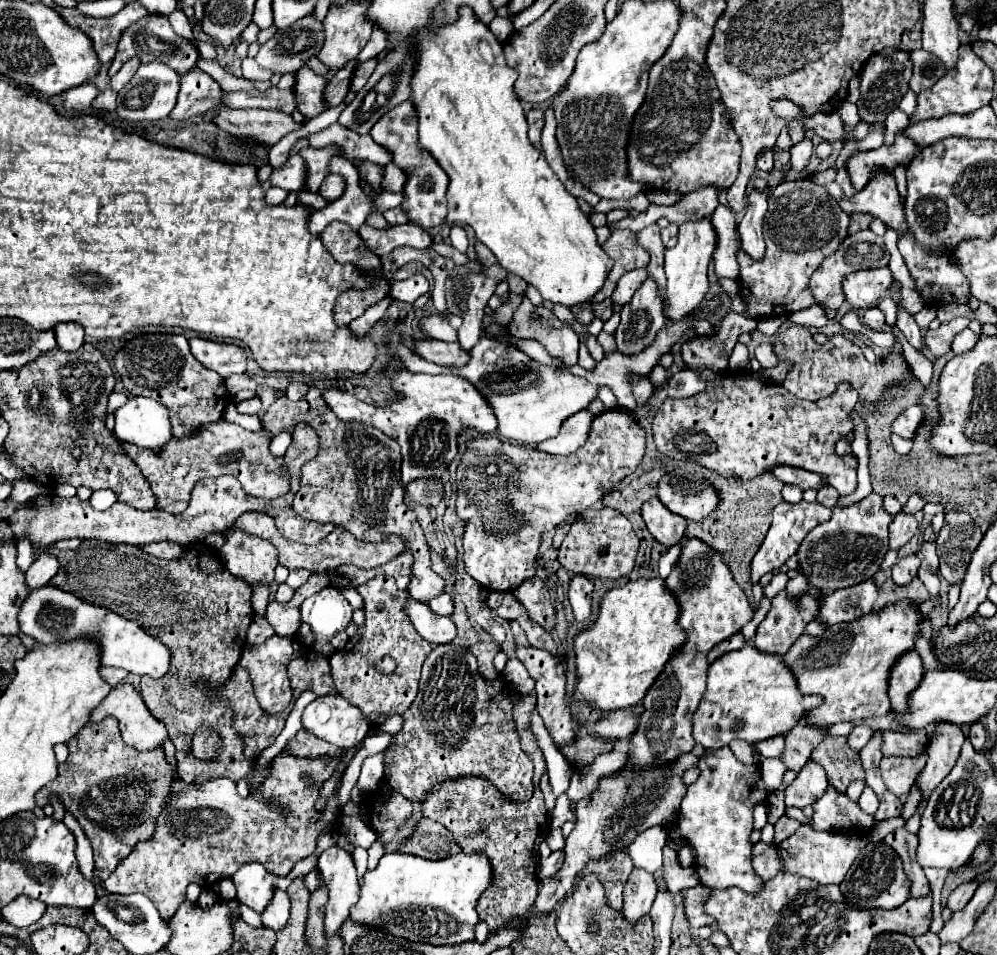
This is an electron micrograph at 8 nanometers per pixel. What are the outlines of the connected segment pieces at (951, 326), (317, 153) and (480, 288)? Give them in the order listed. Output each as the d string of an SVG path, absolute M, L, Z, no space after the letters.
M954 318L946 324L940 324L938 330L926 330L924 334L924 346L934 352L936 358L944 356L950 352L950 344L956 334L960 334L968 326L968 318Z
M304 148L298 152L298 156L306 162L306 190L318 192L322 180L328 176L328 160L336 154L336 150L326 148Z
M484 266L480 274L474 272L466 272L466 270L454 270L454 274L446 280L446 304L448 304L448 312L460 316L464 320L464 324L458 330L458 342L462 350L470 350L472 346L478 344L480 334L482 334L482 318L484 318L484 306L488 304L490 296L496 290L496 284L500 280L506 278L506 270L502 270L502 266Z

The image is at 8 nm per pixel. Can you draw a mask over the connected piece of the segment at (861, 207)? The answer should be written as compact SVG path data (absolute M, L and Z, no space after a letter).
M884 168L874 170L870 182L852 200L848 200L844 196L838 182L828 182L828 184L824 184L824 188L838 202L838 206L844 212L848 212L848 214L868 212L868 214L884 220L884 224L892 226L896 232L906 232L904 210L898 202L900 194L896 190L896 180L888 170L884 170Z

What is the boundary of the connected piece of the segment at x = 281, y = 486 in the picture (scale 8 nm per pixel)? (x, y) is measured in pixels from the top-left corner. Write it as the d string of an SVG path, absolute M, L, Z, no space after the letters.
M218 420L204 424L194 430L194 434L184 438L170 438L162 450L146 450L140 446L134 446L130 442L122 442L124 452L138 464L142 476L150 482L154 496L158 498L158 508L170 514L182 514L190 500L190 490L200 478L206 476L222 476L232 474L236 476L246 494L262 496L262 498L278 498L286 494L290 488L288 480L282 476L282 458L274 458L268 450L270 438L264 436L264 432L252 434L240 428L238 424L232 424L228 420Z

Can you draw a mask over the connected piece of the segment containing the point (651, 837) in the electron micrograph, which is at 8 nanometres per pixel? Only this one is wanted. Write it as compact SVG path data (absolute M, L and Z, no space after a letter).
M652 826L638 834L638 838L628 846L628 854L634 862L634 868L642 868L650 874L660 870L662 848L668 842L668 826Z

